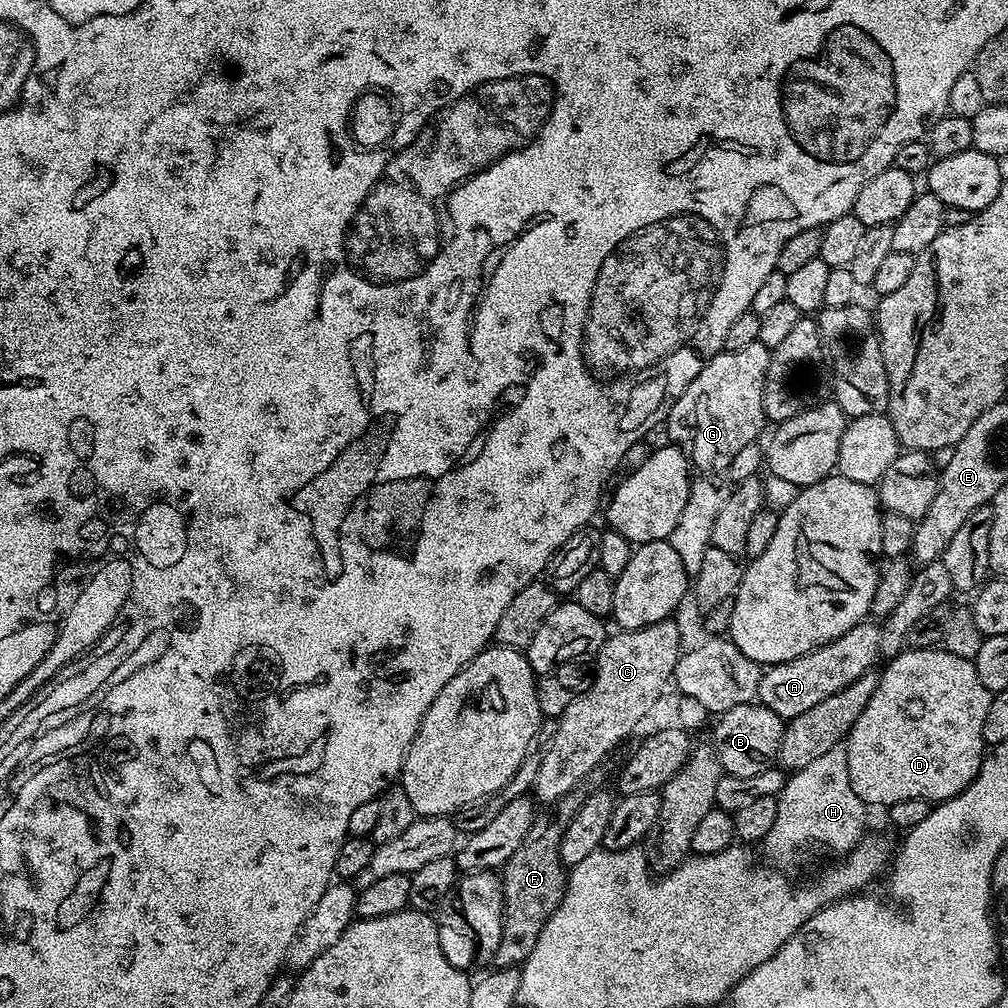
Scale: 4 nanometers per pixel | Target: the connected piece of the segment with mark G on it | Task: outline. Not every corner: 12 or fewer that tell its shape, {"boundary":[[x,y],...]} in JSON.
{"boundary":[[769,348],[720,351],[668,411],[695,467],[766,427]]}

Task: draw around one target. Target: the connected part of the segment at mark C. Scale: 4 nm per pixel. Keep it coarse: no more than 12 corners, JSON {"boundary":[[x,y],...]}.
{"boundary":[[669,618],[609,635],[556,720],[532,787],[557,804],[675,677]]}

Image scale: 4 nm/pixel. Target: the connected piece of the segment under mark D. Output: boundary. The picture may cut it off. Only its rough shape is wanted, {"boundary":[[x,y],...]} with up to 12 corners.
{"boundary":[[905,647],[848,731],[866,806],[939,802],[984,765],[975,663]]}

